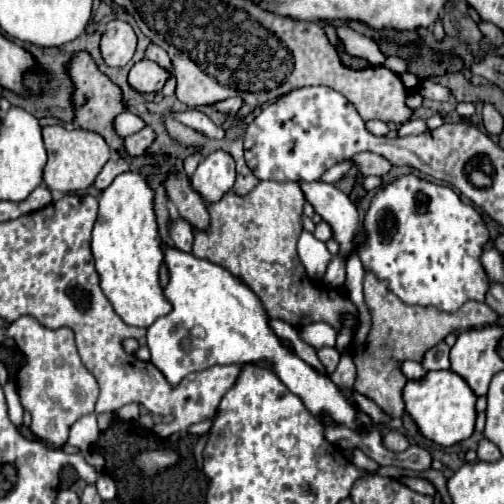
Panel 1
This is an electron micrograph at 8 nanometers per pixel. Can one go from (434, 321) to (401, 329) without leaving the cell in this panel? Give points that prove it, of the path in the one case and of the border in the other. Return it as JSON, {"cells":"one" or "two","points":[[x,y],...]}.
{"cells":"one","points":[[418,328]]}

